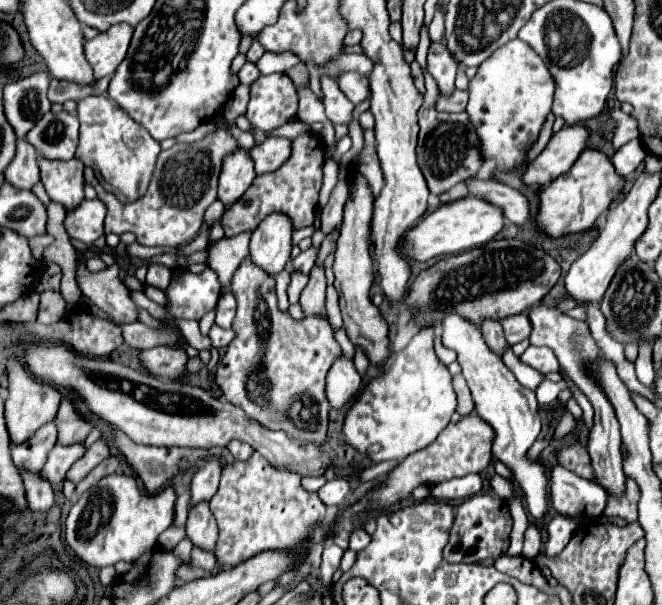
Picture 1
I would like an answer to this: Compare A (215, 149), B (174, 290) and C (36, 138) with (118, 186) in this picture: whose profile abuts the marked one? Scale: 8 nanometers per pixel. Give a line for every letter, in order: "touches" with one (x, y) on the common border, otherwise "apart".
A: touches (113, 193)
B: apart
C: touches (79, 133)

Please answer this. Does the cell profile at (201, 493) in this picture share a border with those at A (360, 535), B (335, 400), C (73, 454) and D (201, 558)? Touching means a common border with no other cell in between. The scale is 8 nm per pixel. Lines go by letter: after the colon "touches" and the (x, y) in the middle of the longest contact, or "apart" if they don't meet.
A: apart
B: apart
C: apart
D: apart

